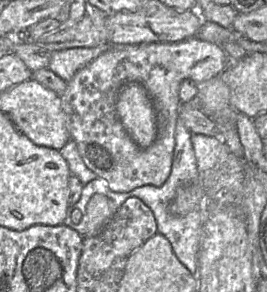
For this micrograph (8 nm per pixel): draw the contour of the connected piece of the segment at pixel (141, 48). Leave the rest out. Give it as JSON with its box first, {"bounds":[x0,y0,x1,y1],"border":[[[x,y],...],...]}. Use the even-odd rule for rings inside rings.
{"bounds":[60,36,229,192],"border":[[[195,36],[179,42],[111,44],[105,52],[76,72],[67,82],[67,88],[60,97],[70,136],[77,143],[79,154],[86,166],[98,177],[106,180],[114,192],[130,192],[147,184],[161,186],[169,177],[172,166],[175,129],[181,105],[179,98],[181,82],[184,79],[191,79],[196,83],[205,82],[220,75],[229,62],[228,55],[220,46]],[[128,82],[139,82],[146,88],[155,110],[157,135],[148,148],[140,148],[131,139],[116,112],[118,91]]]}

